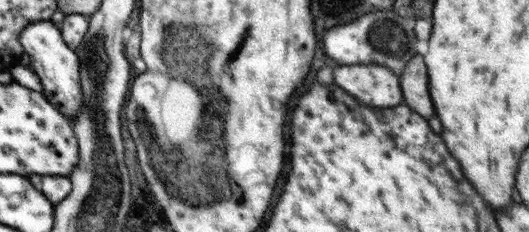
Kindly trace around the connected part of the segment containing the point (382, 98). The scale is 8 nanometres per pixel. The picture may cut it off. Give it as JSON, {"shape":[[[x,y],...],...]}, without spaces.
{"shape":[[[380,64],[337,66],[335,84],[363,105],[391,108],[404,103],[400,75]]]}

